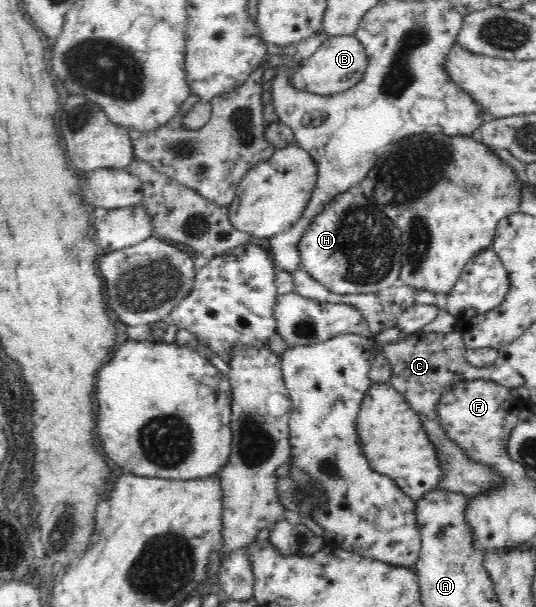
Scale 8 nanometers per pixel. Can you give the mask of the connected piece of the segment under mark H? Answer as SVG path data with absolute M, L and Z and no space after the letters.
M359 189L334 196L312 220L300 239L301 265L330 291L343 294L376 293L398 284L401 271L400 231L390 218L370 203Z

